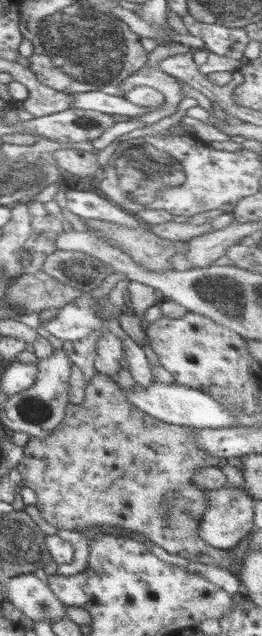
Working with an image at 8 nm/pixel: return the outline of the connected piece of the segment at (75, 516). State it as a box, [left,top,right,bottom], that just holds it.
[16,373,244,571]

